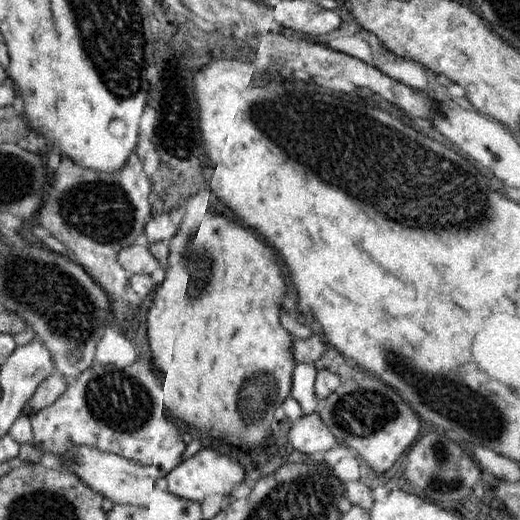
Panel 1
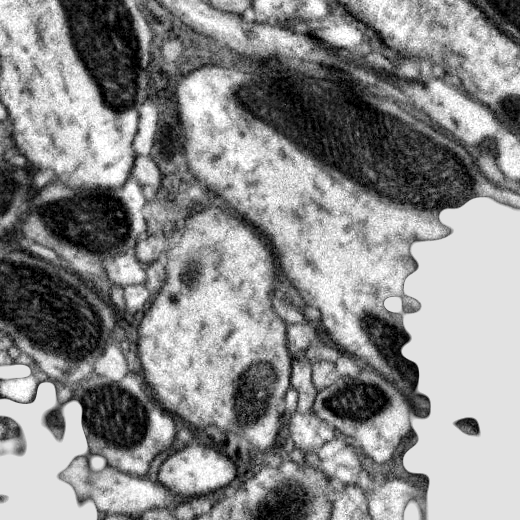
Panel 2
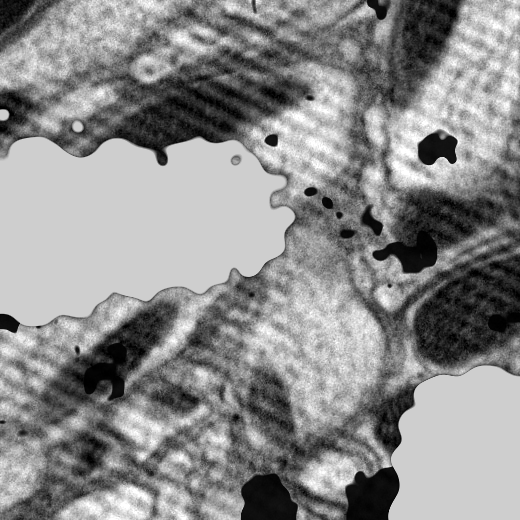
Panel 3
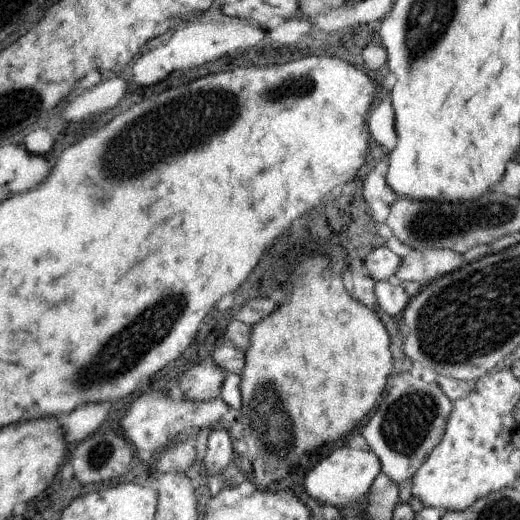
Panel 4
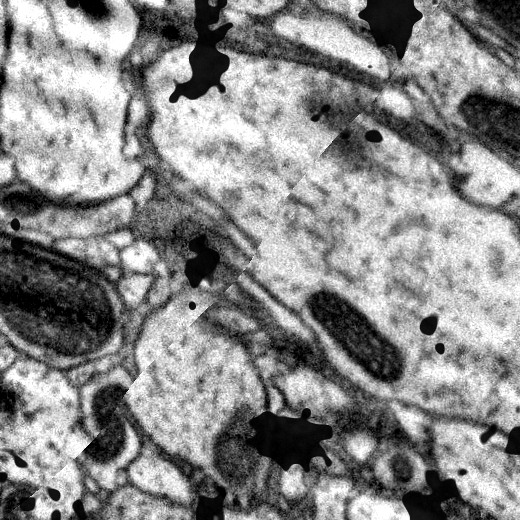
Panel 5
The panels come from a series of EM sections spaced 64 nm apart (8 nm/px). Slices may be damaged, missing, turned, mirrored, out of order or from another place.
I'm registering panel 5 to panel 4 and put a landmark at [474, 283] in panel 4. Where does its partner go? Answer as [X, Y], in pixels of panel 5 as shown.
[54, 273]

